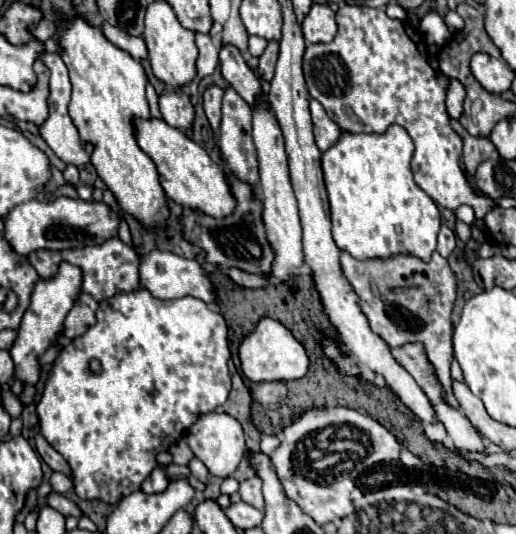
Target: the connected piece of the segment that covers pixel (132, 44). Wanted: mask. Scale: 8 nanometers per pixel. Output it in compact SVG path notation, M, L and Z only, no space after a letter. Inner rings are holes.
M107 21L101 23L101 31L103 31L103 35L107 37L107 41L111 41L111 43L117 45L119 49L127 51L133 59L141 61L141 59L147 57L147 45L145 45L143 37L133 37L133 35L129 35L129 33L125 33L125 31L109 25Z

